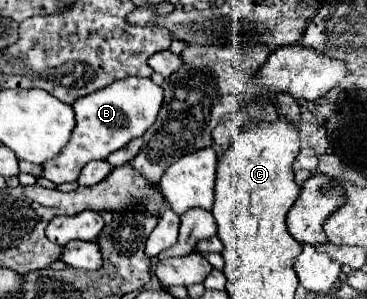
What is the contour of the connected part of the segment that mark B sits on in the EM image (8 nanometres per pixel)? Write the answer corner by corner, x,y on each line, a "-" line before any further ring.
129,77
111,83
109,87
95,91
93,95
85,95
85,99
77,99
77,103
73,103
75,129
71,133
71,139
65,145
65,149
61,149
61,155
57,155
57,159
49,159
49,163
41,165
43,167
41,177
57,185
77,181
81,169
89,161
107,159
109,153
121,149
131,139
143,137
143,133
155,123
161,103
163,103
163,89
147,77

